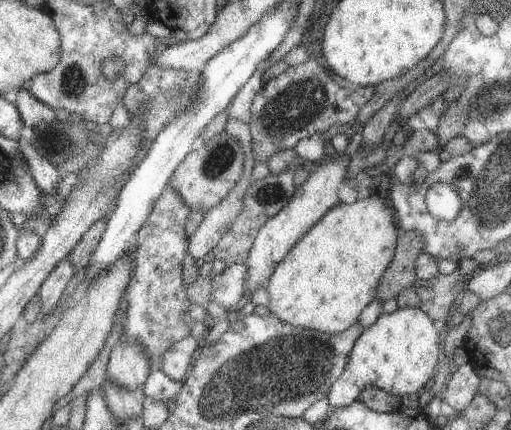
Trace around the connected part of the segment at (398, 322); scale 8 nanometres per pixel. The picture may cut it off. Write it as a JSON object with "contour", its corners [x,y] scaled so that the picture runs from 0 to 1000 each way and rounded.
{"contour":[[[779,716],[767,730],[746,730],[693,798],[675,860],[638,919],[644,942],[654,951],[679,947],[722,898],[777,923],[804,921],[843,898],[863,847],[859,765],[840,735],[812,716]]]}

